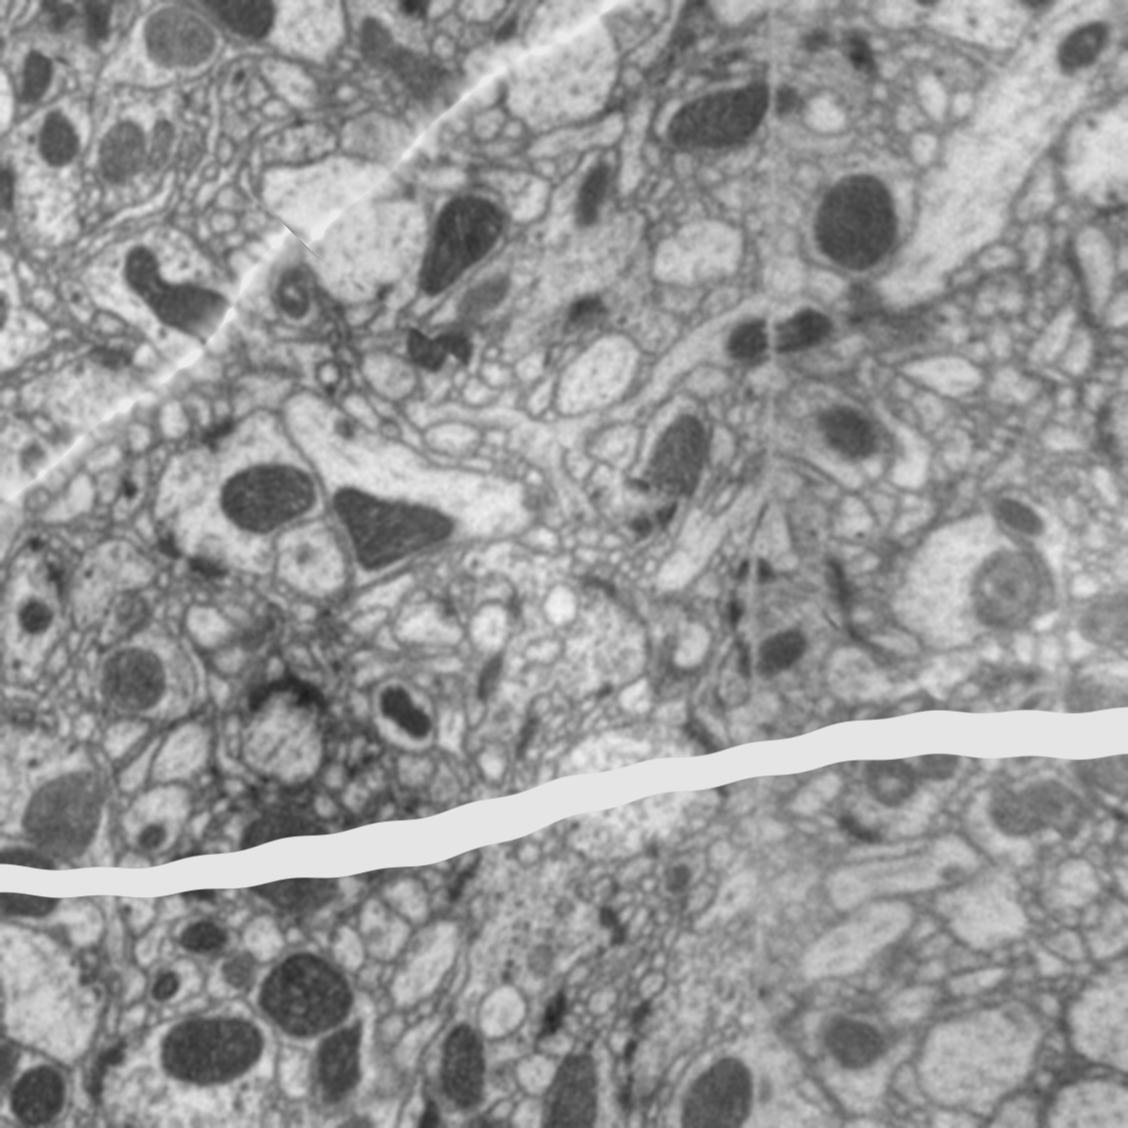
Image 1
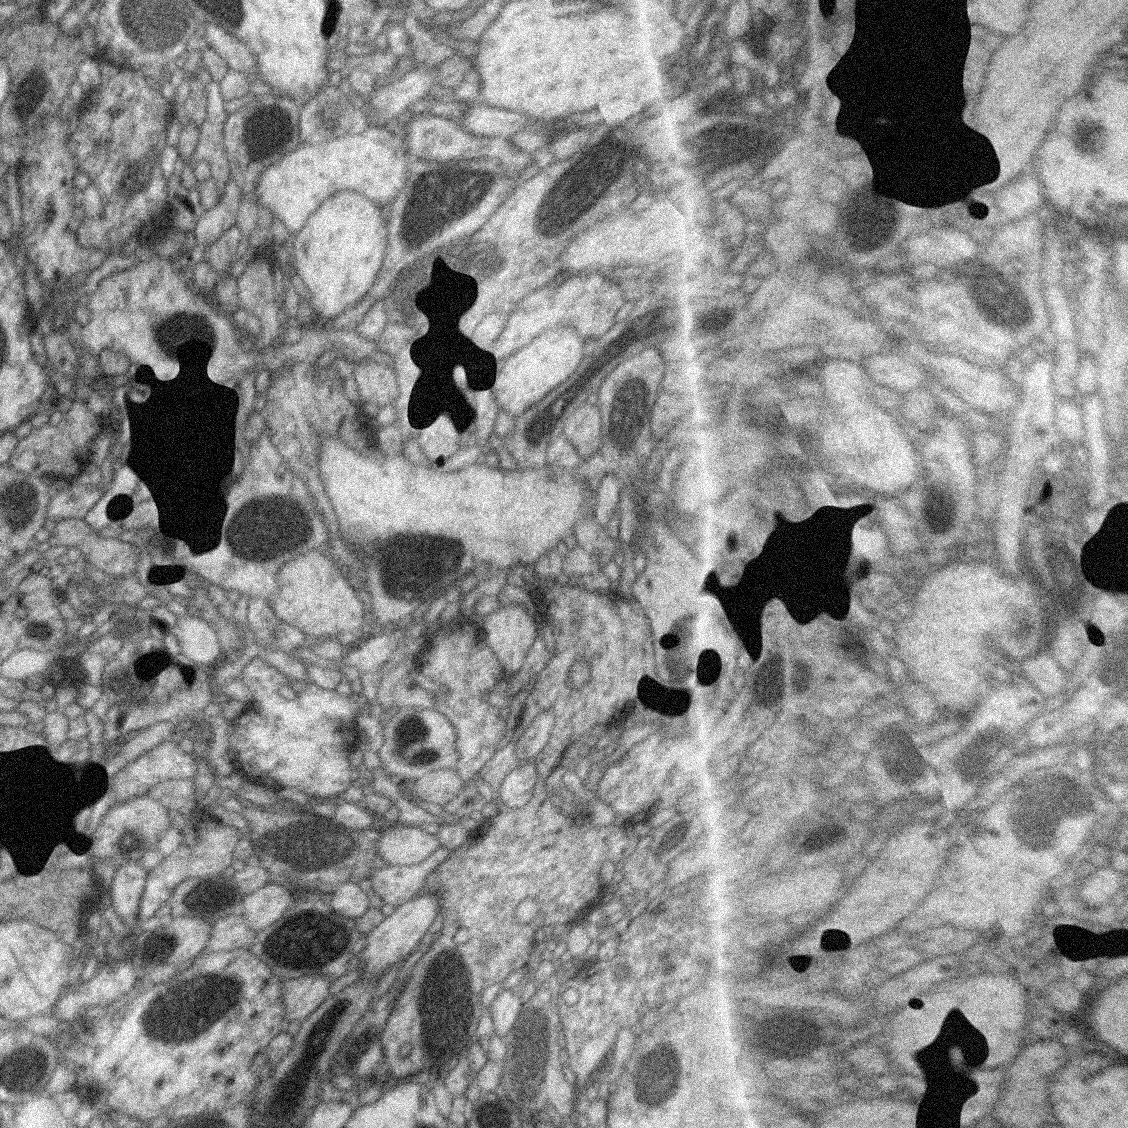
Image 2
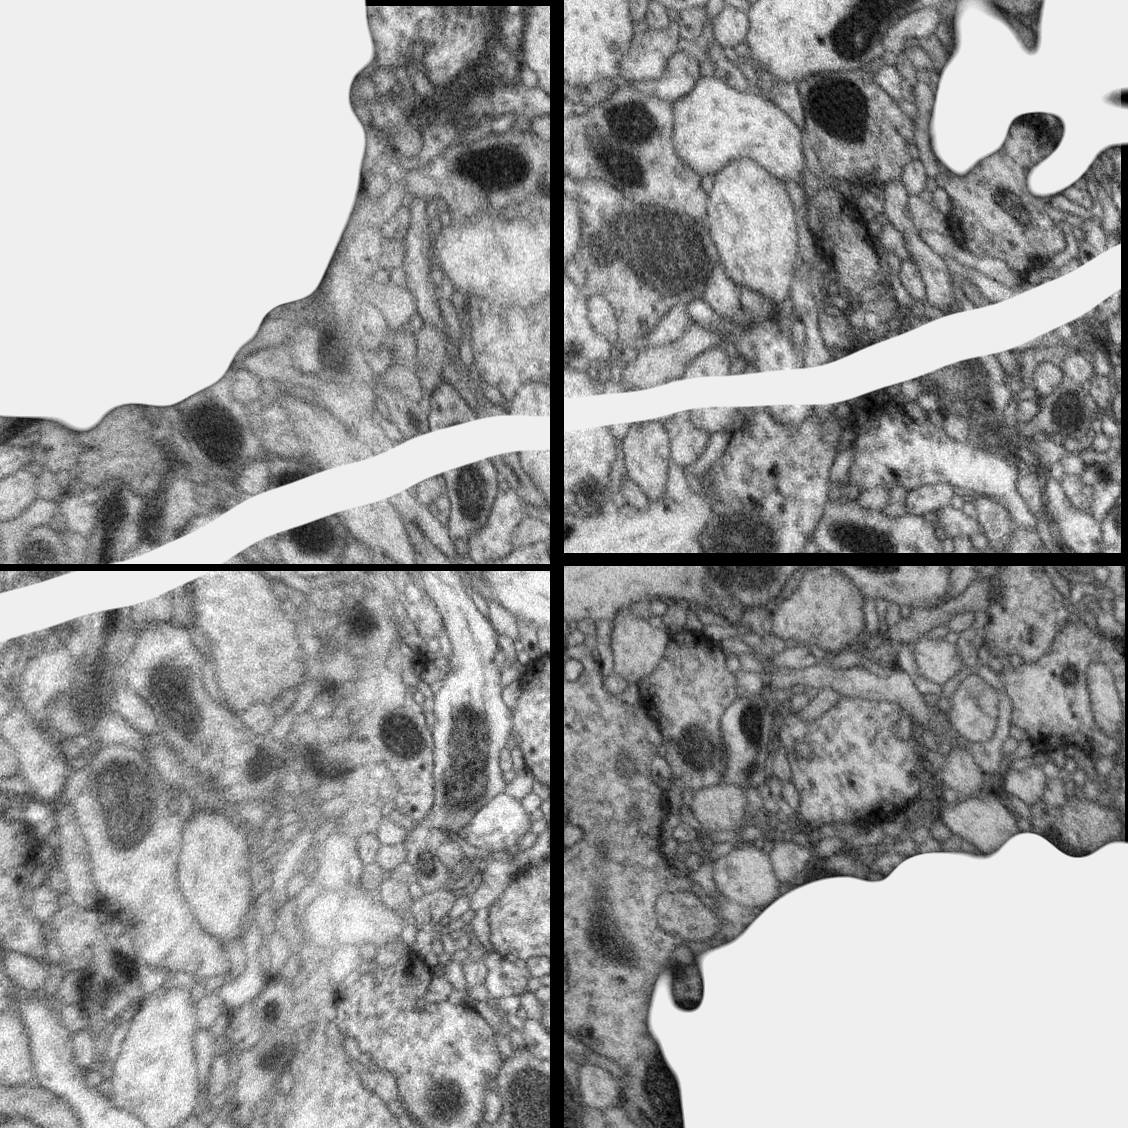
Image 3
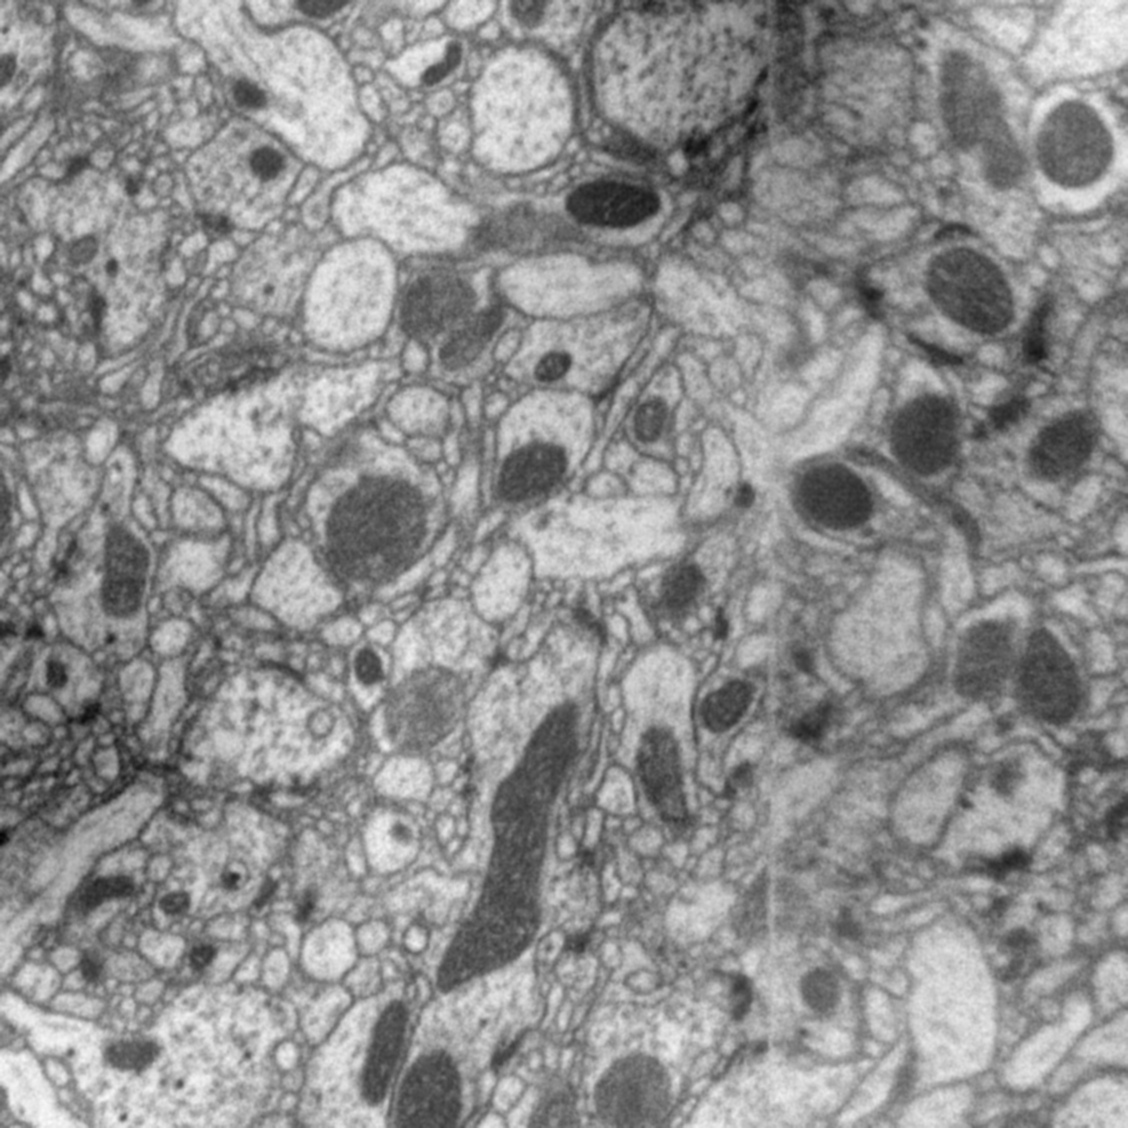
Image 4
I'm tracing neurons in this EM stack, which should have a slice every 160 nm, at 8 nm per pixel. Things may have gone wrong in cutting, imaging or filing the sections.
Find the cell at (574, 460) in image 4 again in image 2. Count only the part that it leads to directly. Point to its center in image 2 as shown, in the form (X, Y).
(531, 373)

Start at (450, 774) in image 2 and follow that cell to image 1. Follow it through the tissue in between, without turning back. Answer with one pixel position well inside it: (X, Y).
(411, 771)

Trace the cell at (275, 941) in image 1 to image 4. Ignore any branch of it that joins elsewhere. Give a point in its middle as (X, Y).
(275, 963)

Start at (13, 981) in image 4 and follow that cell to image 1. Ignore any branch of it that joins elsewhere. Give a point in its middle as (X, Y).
(51, 1004)

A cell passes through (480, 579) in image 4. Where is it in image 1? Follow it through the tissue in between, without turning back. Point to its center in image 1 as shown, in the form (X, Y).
(487, 628)

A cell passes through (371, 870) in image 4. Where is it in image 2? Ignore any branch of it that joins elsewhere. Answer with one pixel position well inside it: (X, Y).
(404, 846)

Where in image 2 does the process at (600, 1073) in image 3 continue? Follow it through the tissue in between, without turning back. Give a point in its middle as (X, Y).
(504, 1008)

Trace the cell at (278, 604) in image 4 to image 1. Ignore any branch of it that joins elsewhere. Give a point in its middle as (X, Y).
(309, 560)

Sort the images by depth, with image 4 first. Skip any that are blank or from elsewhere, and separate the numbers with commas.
4, 3, 2, 1

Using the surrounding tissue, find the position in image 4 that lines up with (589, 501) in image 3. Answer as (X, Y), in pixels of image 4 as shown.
(542, 474)

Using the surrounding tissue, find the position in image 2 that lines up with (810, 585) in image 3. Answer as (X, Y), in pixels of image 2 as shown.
(311, 572)

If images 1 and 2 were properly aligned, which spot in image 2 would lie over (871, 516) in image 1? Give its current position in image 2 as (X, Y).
(885, 534)

